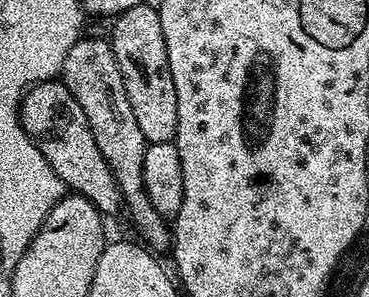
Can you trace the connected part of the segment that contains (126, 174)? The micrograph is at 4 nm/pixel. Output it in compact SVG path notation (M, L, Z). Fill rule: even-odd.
M83 37L68 49L68 57L64 57L64 65L60 76L61 82L80 101L80 109L84 109L84 117L88 117L88 125L92 125L92 137L96 137L96 146L104 153L104 161L112 169L116 177L116 185L120 185L120 193L125 214L130 214L134 227L138 230L137 238L147 248L162 253L172 243L172 231L167 220L148 201L148 193L144 189L144 153L148 146L143 133L136 123L132 104L125 92L124 77L120 65L114 56L111 44L104 38L89 39Z

